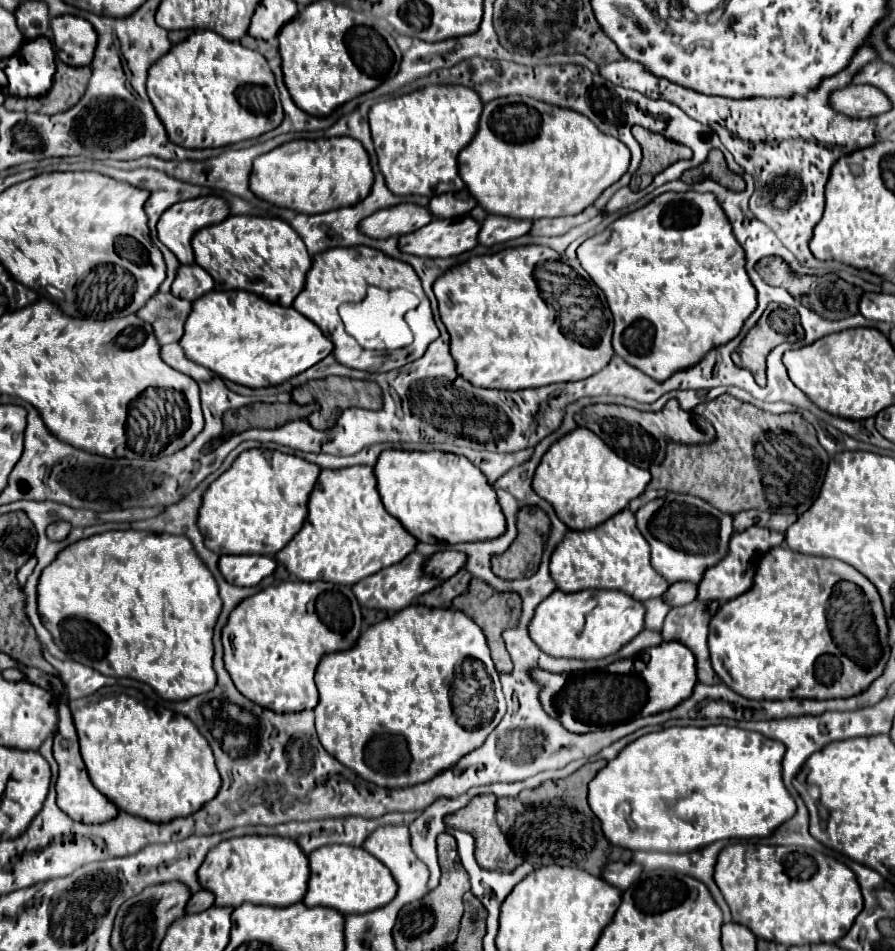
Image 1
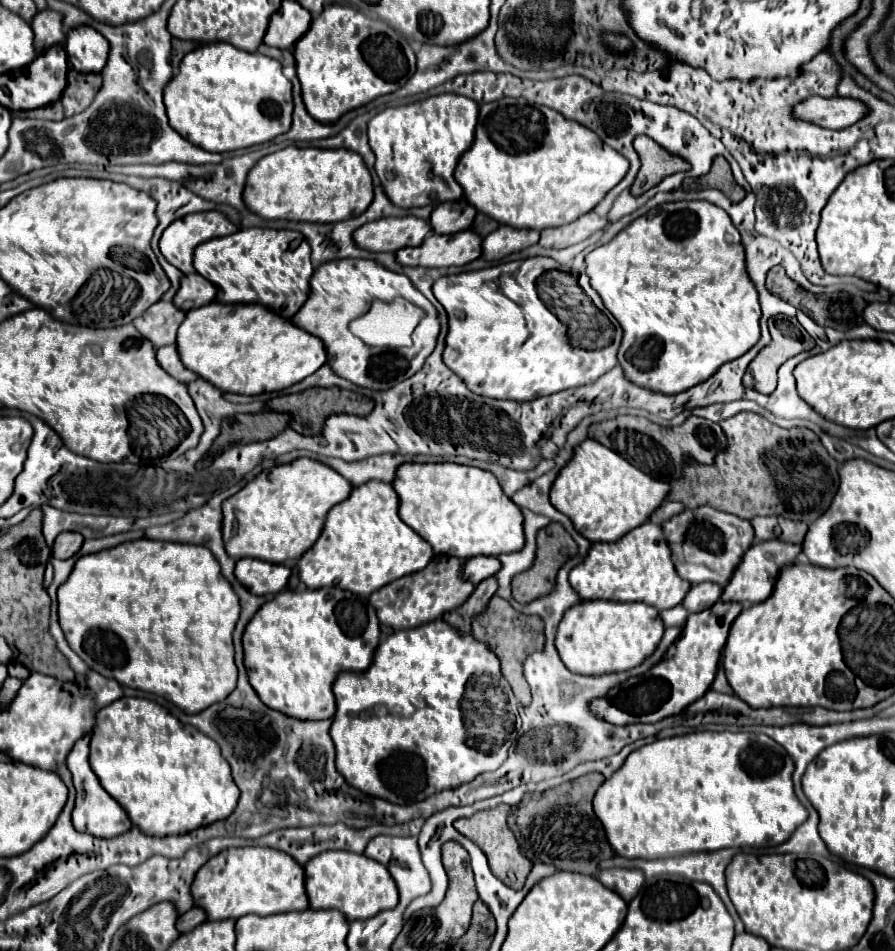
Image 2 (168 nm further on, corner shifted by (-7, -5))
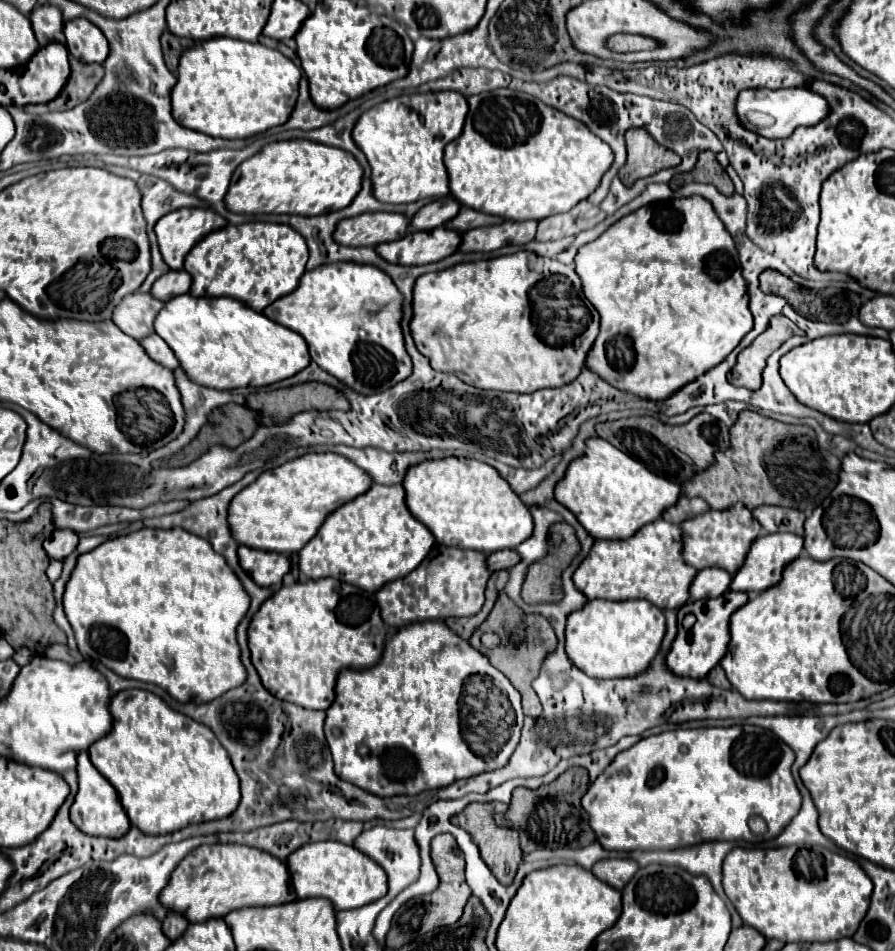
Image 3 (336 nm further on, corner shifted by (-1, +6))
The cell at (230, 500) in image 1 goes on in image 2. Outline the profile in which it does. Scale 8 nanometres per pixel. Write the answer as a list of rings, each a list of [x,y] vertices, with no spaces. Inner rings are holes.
[[[302,457],[260,473],[240,493],[224,501],[222,533],[228,555],[256,557],[270,563],[296,561],[322,533],[328,511],[352,493],[352,485],[332,467]]]

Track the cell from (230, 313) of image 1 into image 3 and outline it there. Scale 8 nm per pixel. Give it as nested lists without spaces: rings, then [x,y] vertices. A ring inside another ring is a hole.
[[[176,296],[164,304],[154,326],[156,334],[174,350],[186,374],[194,382],[216,390],[274,384],[310,364],[310,350],[298,332],[272,322],[236,298]]]

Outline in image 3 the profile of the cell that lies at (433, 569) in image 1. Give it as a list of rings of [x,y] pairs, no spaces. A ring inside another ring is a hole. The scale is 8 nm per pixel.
[[[502,550],[502,552],[492,552],[486,556],[486,566],[490,570],[506,570],[518,562],[518,554],[514,550]]]

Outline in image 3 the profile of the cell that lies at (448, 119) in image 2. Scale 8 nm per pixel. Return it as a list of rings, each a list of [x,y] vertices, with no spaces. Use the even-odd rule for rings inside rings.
[[[450,90],[402,94],[366,110],[358,118],[352,138],[370,162],[374,196],[388,204],[448,196],[448,174],[442,162],[444,146],[462,132],[466,114],[466,96]]]

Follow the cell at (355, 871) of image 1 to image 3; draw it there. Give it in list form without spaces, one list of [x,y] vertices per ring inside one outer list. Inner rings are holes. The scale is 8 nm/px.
[[[312,842],[298,848],[286,860],[298,898],[328,898],[336,910],[366,906],[388,892],[386,872],[358,848],[340,842]]]

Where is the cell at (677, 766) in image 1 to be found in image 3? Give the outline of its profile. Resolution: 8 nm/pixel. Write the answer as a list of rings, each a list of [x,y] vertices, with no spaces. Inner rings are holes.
[[[730,726],[730,728],[694,728],[694,730],[674,730],[674,732],[662,732],[658,736],[650,736],[634,744],[632,748],[620,752],[614,762],[604,770],[588,788],[588,792],[582,796],[582,806],[590,814],[590,824],[594,826],[594,832],[598,836],[598,842],[606,850],[620,850],[620,852],[632,852],[632,850],[662,850],[662,848],[682,848],[690,844],[698,844],[702,840],[744,840],[744,842],[760,843],[778,836],[788,822],[798,814],[802,796],[798,792],[798,786],[792,778],[790,766],[794,762],[794,752],[790,746],[782,744],[774,732],[758,728],[758,726]]]

